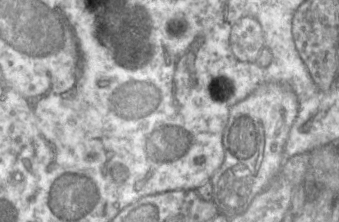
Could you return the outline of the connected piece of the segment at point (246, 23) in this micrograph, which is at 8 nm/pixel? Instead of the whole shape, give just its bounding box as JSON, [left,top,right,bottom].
[230,17,272,67]

